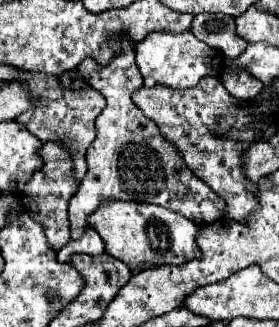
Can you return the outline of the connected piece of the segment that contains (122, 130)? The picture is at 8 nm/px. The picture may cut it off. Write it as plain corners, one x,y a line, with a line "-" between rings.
125,41
125,49
109,65
100,65
93,59
85,59
77,67
82,77
87,77
89,85
97,89
105,99
107,107
97,117
97,137
87,149
87,173
81,181
79,191
69,201
69,225
71,239
83,235
87,227
87,215
101,203
101,199
133,199
143,203
155,203
167,207
183,217
209,225
223,217
227,205
217,193
211,191
185,163
177,147
161,137
157,123
143,115
133,103
131,95
143,87
141,73
135,63
133,47

